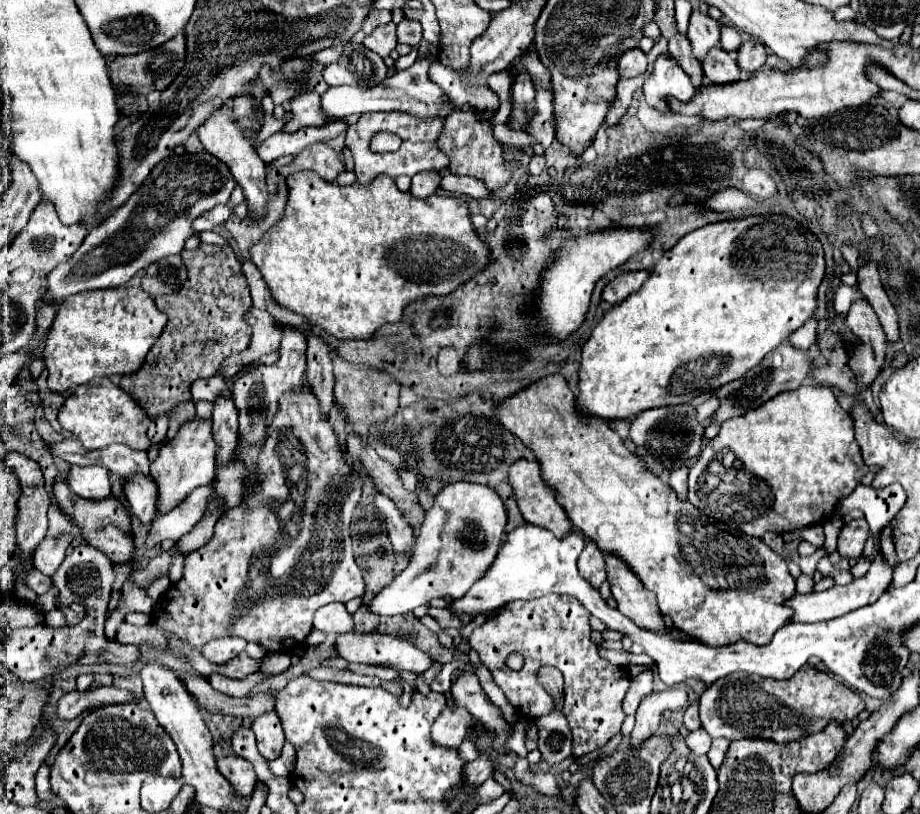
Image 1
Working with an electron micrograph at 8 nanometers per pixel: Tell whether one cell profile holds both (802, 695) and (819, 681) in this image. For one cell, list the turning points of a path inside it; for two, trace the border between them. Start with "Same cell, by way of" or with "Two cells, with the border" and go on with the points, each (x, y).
Same cell, by way of (813, 691)

